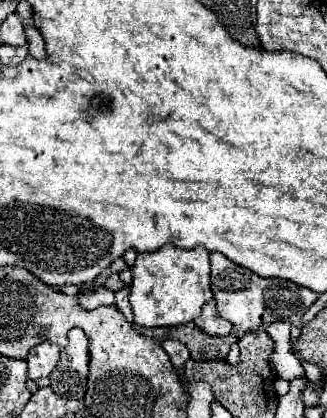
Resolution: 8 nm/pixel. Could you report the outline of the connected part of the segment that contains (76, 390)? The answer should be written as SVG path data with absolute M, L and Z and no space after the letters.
M71 328L67 348L61 350L61 358L51 372L51 388L65 398L83 398L89 370L89 354L87 354L87 336L79 328Z

